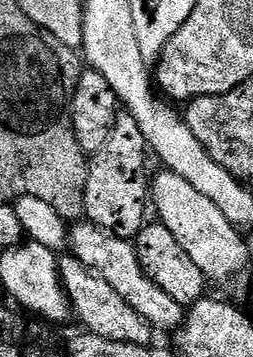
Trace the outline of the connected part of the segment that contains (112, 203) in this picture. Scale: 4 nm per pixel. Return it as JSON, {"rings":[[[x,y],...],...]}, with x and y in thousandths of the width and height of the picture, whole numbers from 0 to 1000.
{"rings":[[[470,314],[466,342],[443,367],[431,401],[391,429],[368,431],[364,448],[352,454],[356,476],[332,524],[332,580],[340,583],[332,608],[352,627],[387,630],[435,653],[455,653],[462,664],[542,667],[581,627],[585,496],[577,507],[577,440],[585,443],[585,409],[569,389],[569,367],[553,367],[553,356],[538,356],[538,333],[522,333],[514,317]]]}

